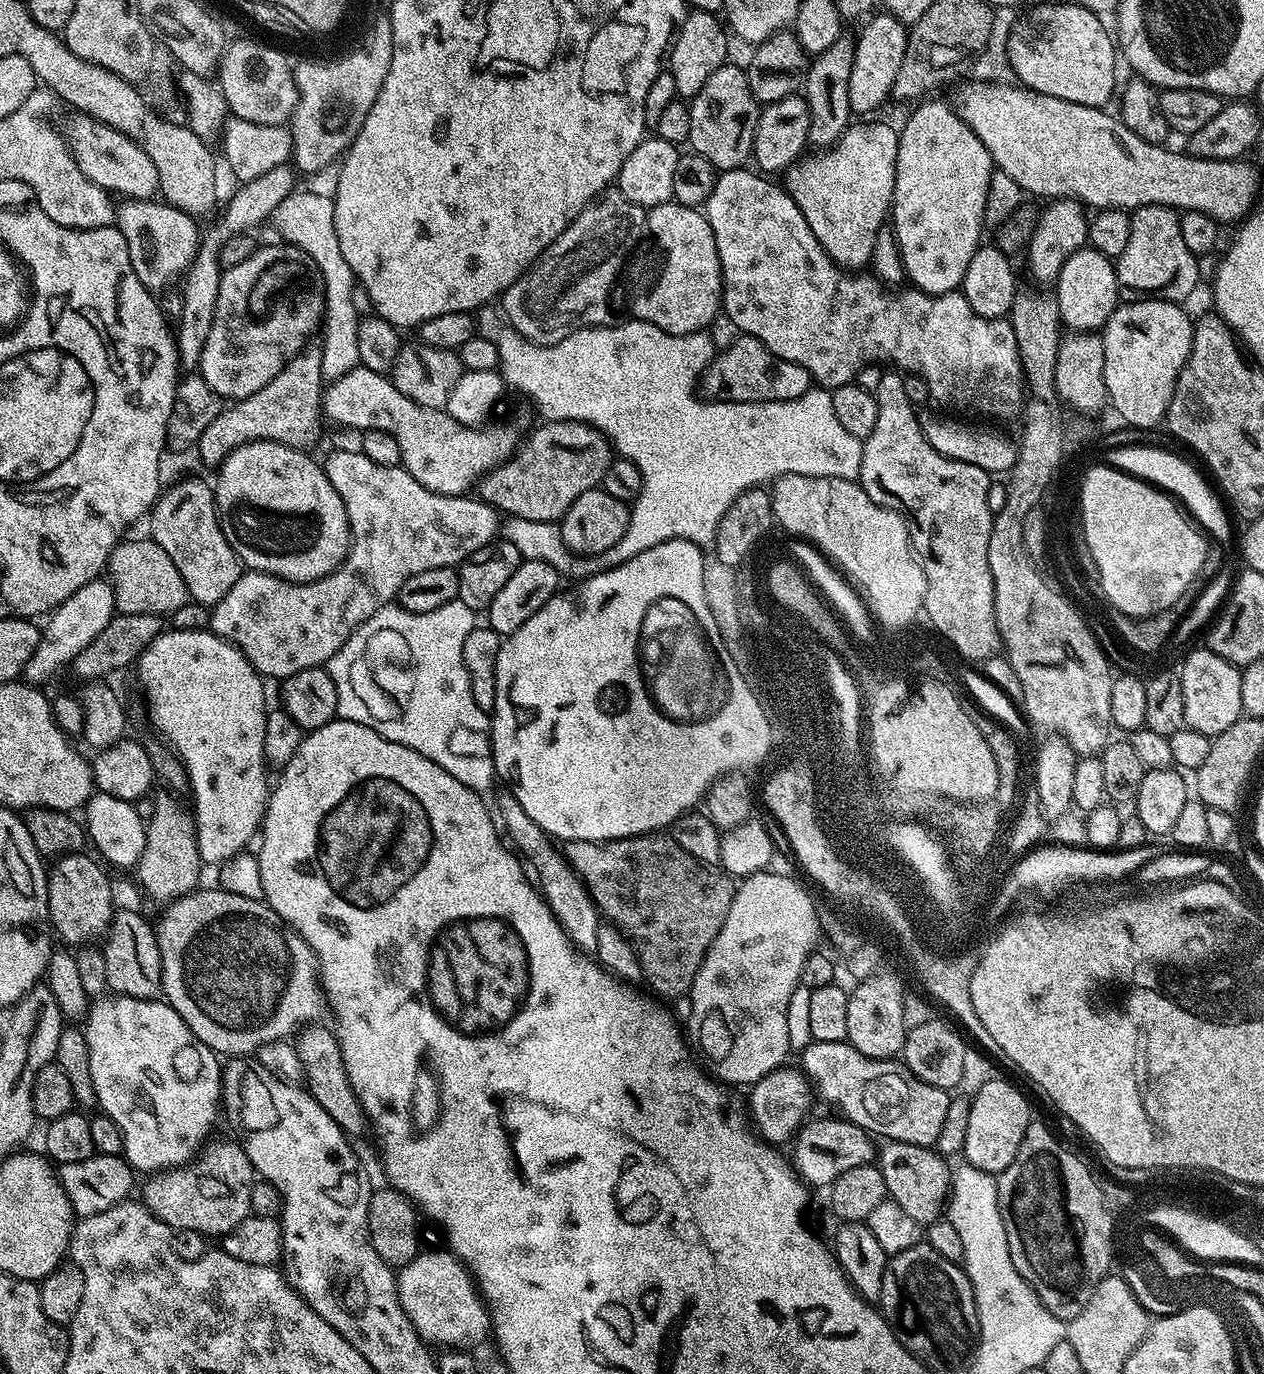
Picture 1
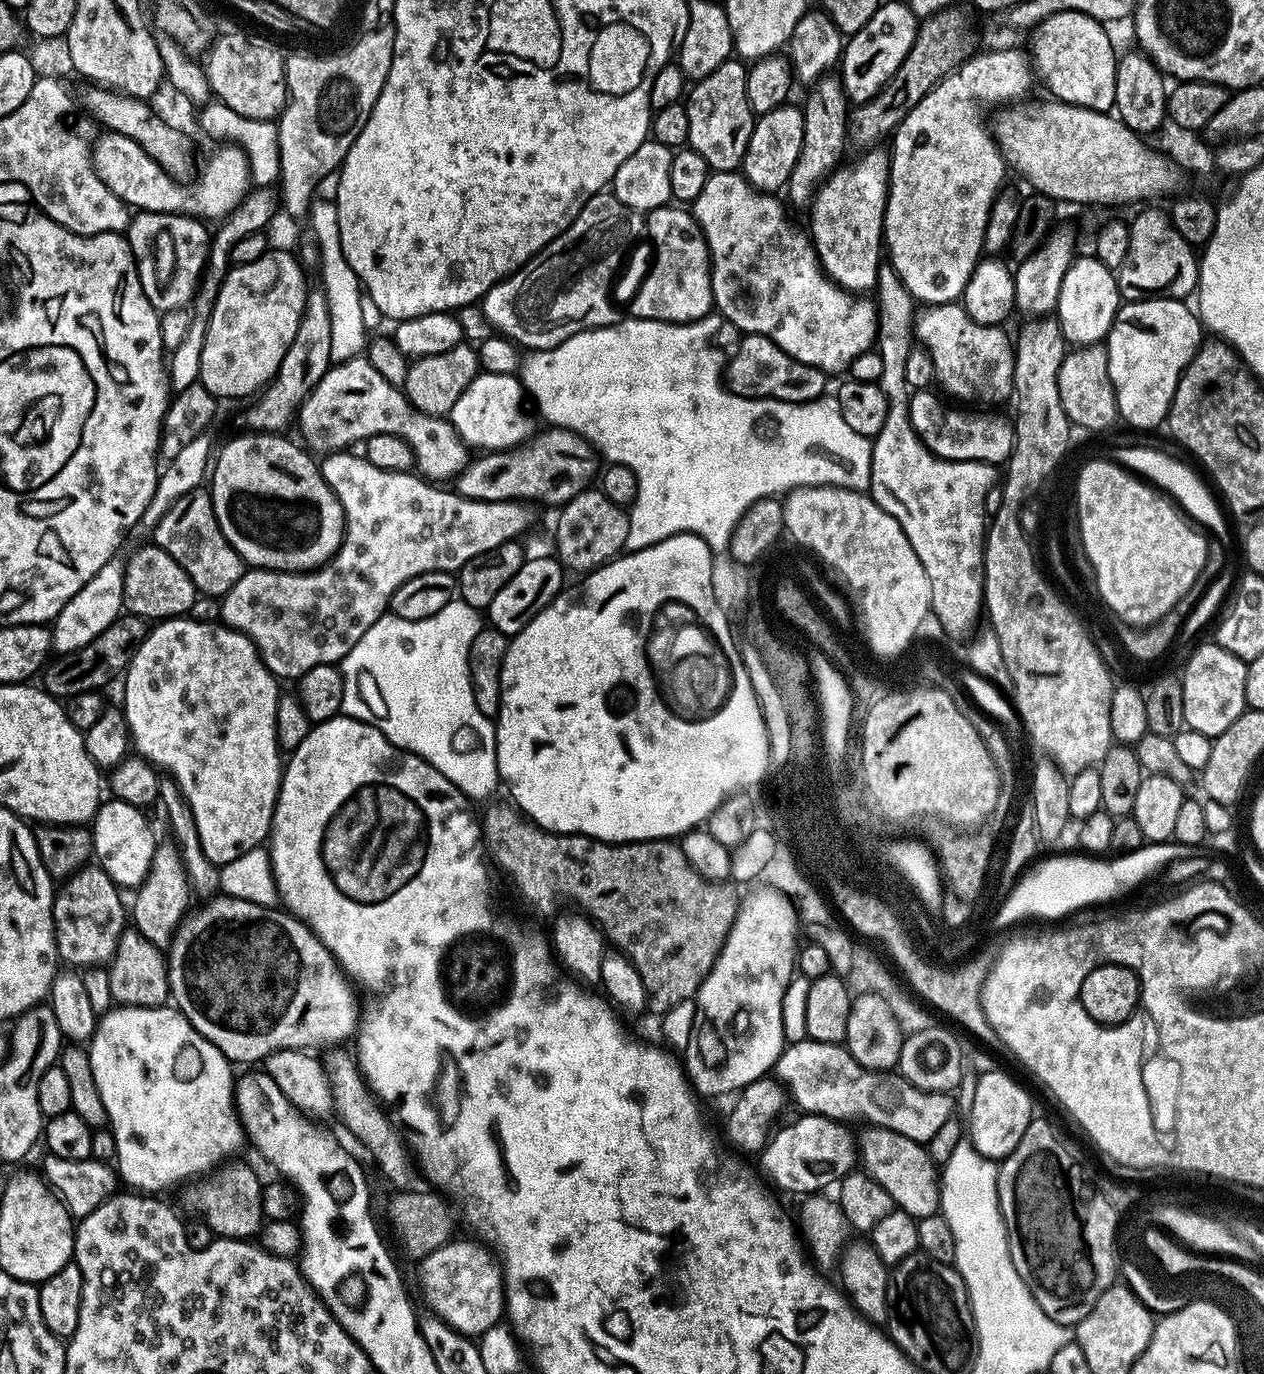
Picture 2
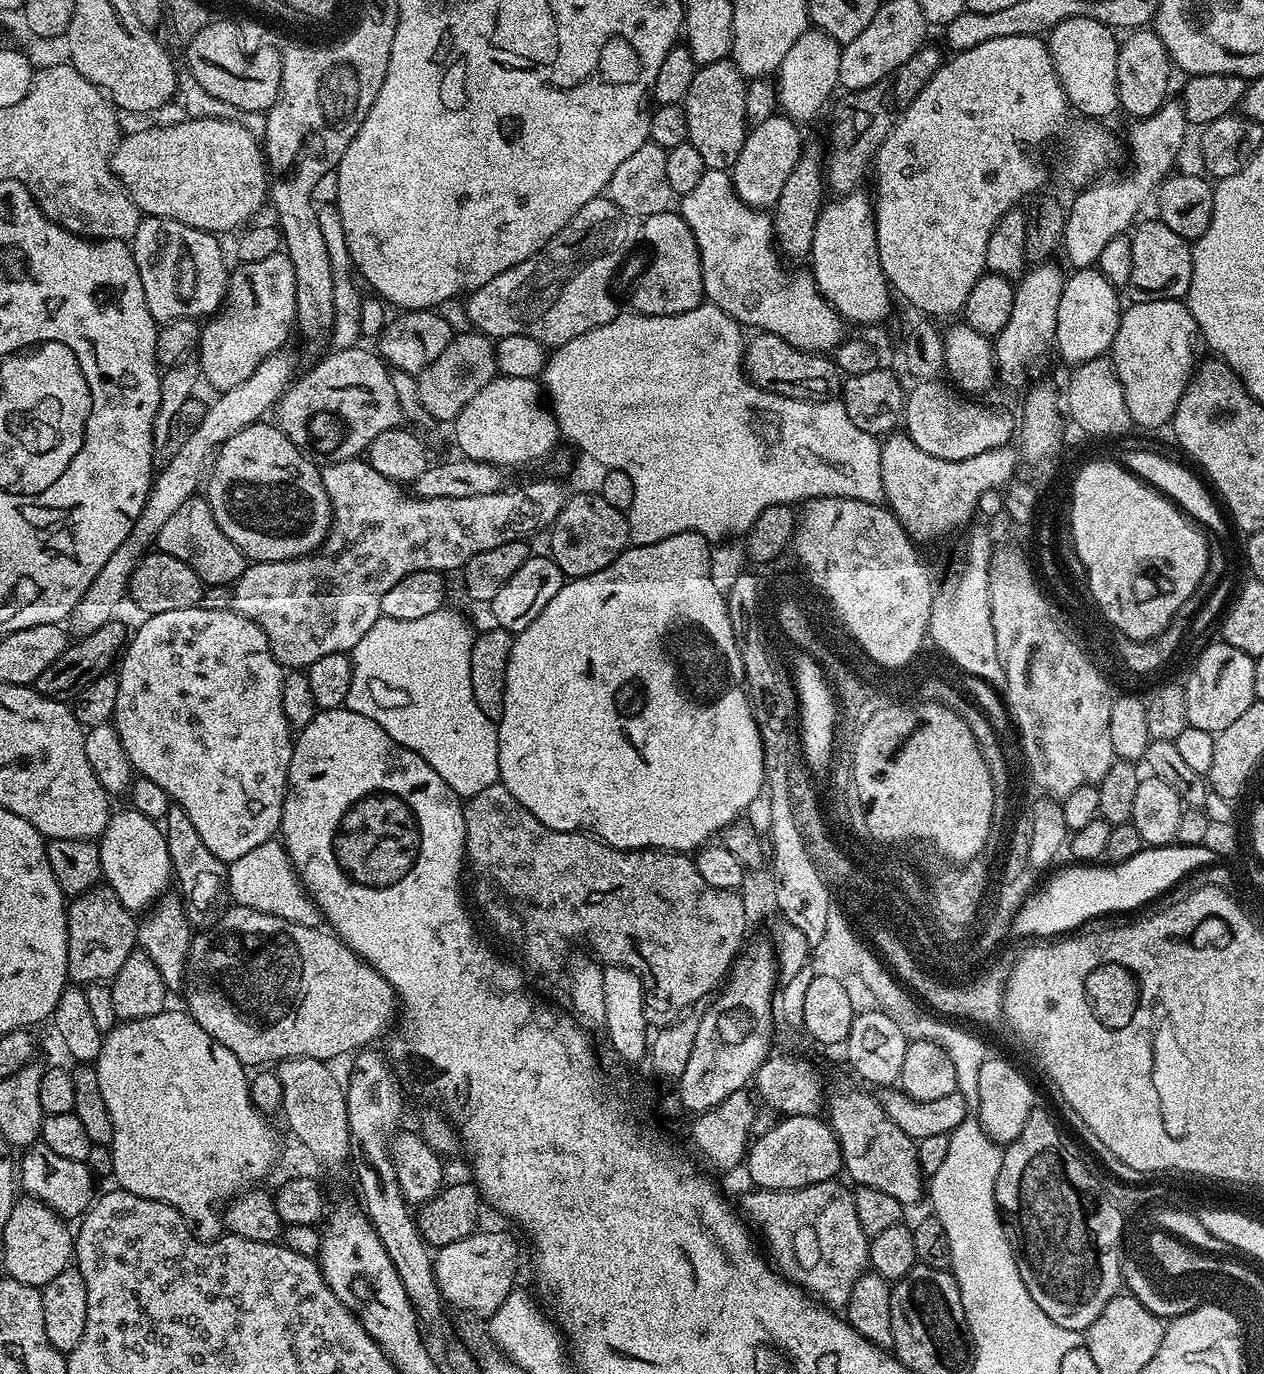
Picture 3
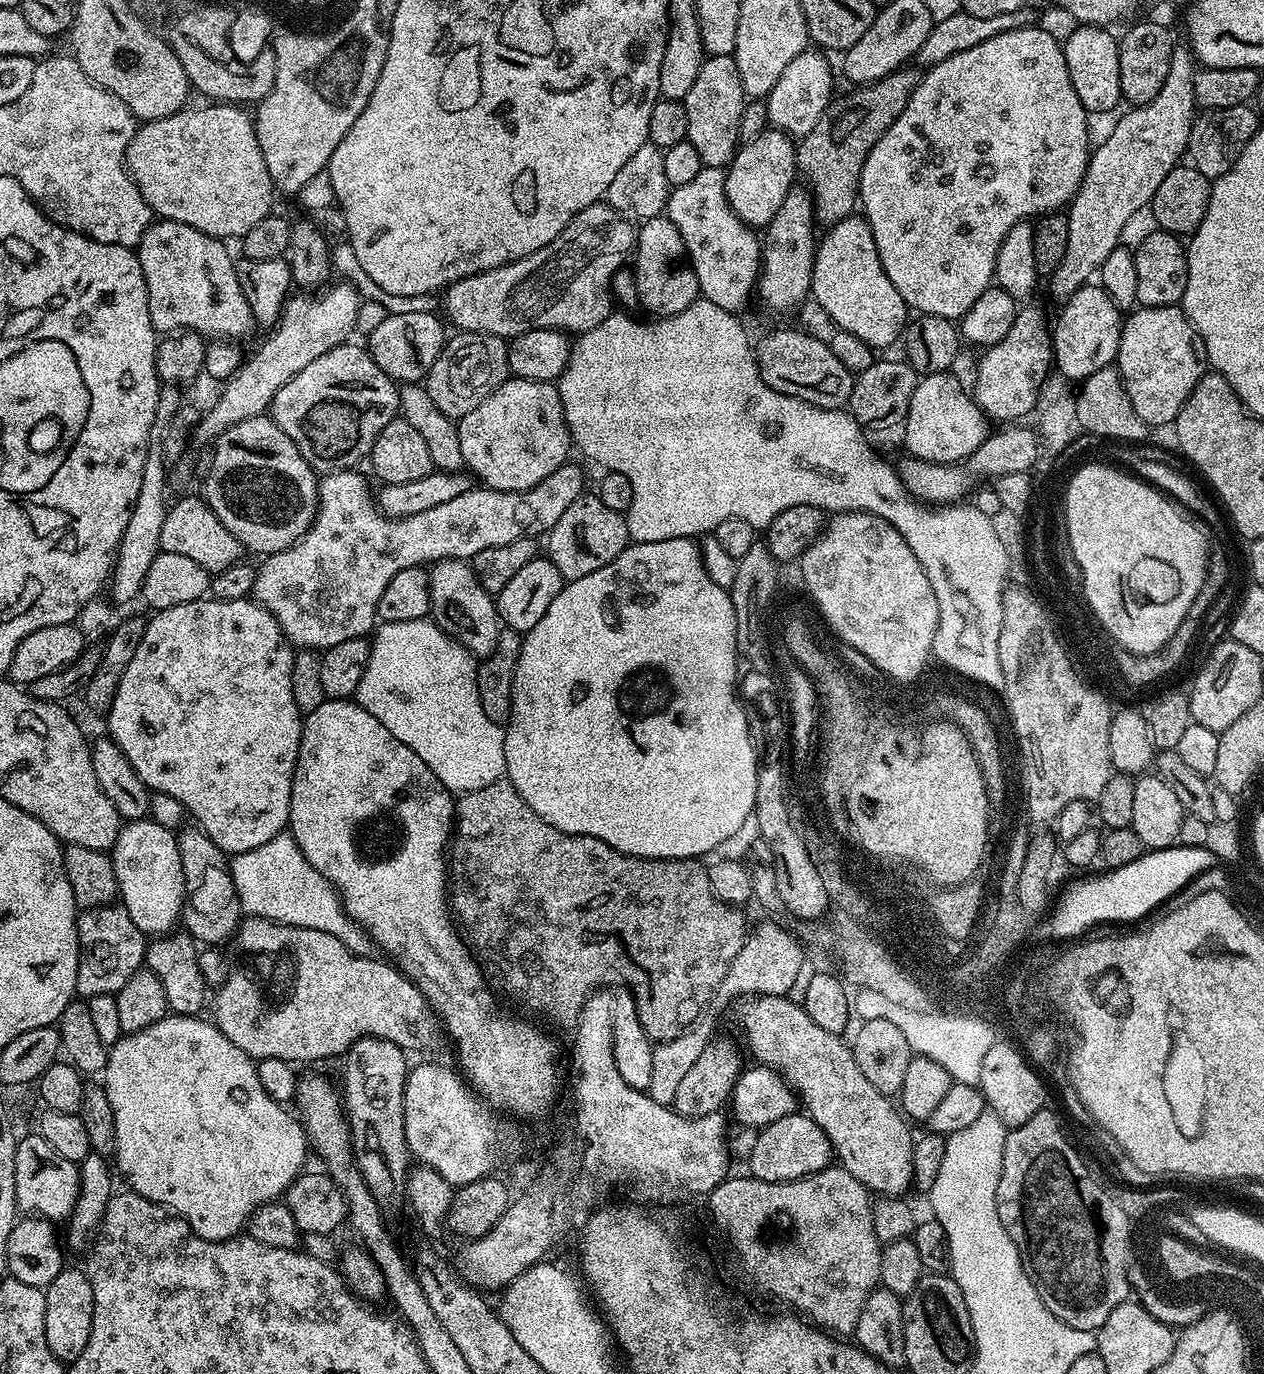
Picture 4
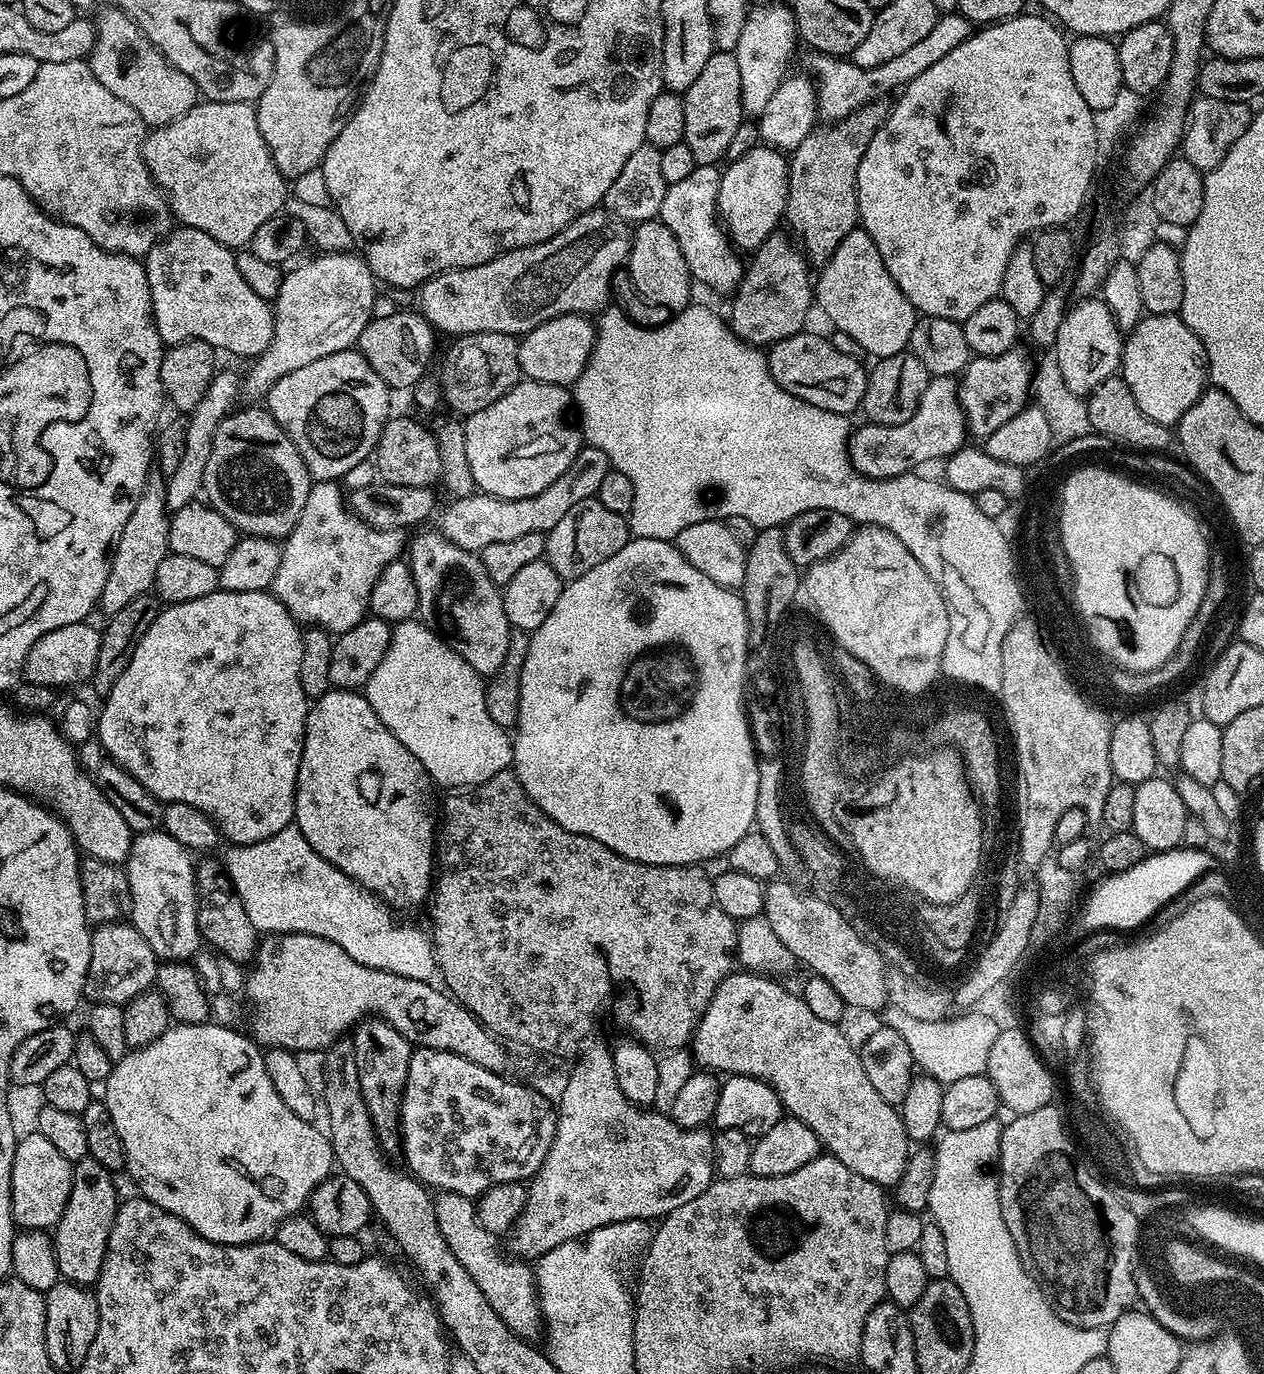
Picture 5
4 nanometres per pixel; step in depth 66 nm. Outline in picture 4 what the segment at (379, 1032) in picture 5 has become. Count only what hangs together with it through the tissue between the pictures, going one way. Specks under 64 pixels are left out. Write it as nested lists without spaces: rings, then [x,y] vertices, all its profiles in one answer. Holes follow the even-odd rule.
[[[364,1036],[345,1053],[342,1100],[352,1137],[354,1162],[359,1166],[367,1188],[386,1212],[403,1201],[403,1184],[410,1168],[405,1136],[405,1082],[410,1071],[404,1050],[388,1039]]]

